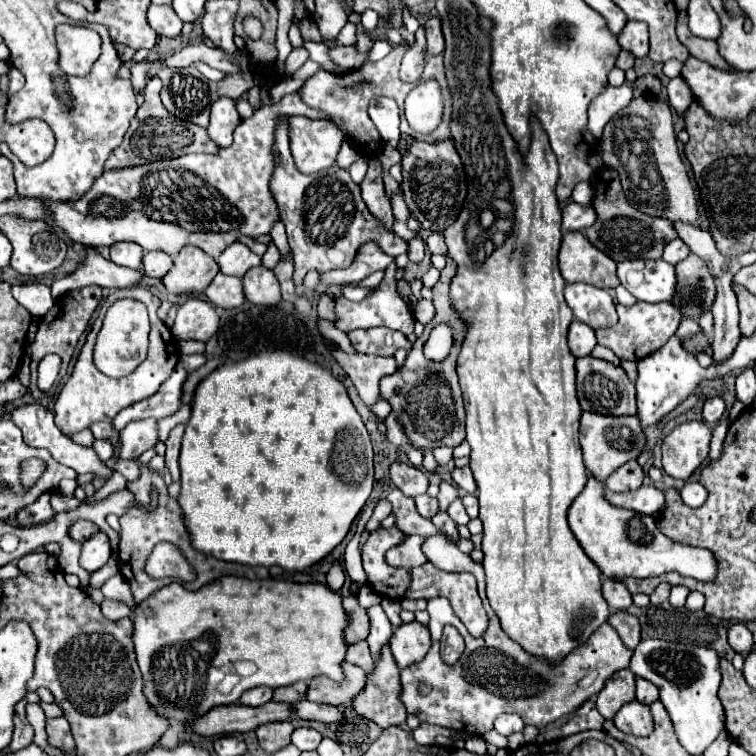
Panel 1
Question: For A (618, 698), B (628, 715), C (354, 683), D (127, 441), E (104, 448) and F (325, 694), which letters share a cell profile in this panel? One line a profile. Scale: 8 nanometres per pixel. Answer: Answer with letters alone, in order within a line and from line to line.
A
B
C F
D
E

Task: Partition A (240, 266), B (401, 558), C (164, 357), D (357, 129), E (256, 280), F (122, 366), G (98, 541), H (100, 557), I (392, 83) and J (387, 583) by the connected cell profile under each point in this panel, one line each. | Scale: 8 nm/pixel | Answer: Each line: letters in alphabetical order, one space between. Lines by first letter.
A
B
C
D I
E
F
G H
J

